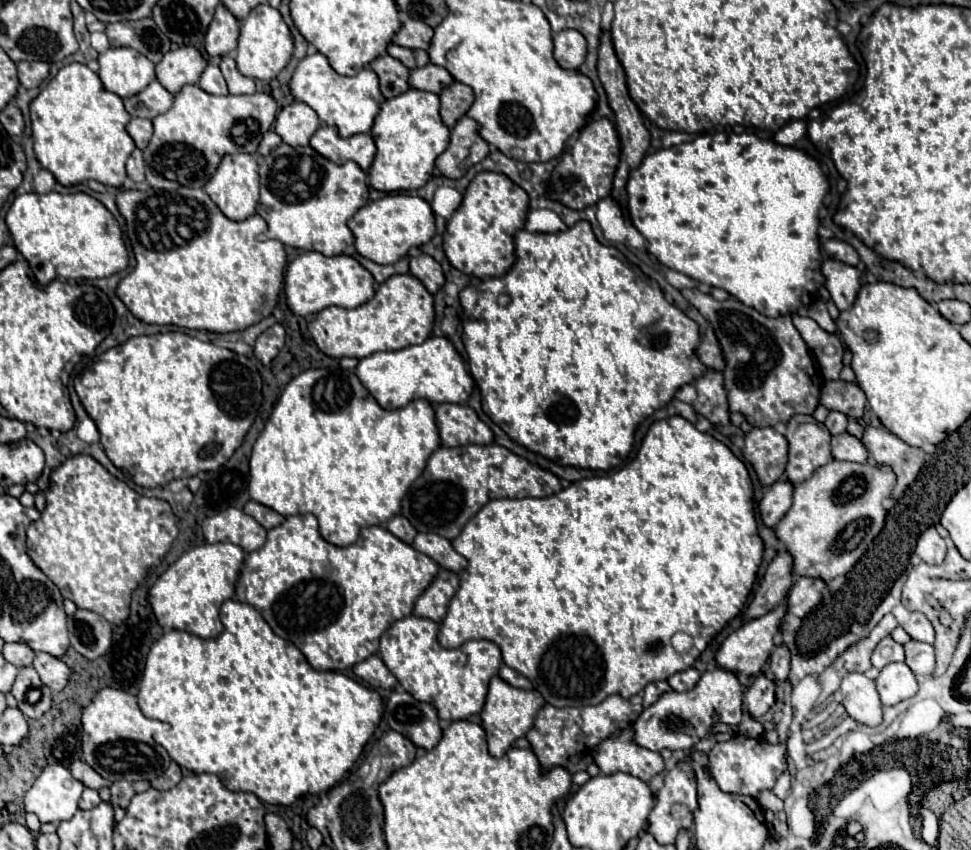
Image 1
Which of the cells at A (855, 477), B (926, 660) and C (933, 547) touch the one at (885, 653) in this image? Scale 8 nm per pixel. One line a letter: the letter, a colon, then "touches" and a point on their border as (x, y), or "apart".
A: apart
B: touches (904, 652)
C: apart

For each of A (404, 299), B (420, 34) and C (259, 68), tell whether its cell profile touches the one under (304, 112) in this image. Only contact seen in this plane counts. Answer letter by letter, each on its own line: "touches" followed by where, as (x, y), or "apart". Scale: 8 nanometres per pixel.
A: apart
B: apart
C: apart

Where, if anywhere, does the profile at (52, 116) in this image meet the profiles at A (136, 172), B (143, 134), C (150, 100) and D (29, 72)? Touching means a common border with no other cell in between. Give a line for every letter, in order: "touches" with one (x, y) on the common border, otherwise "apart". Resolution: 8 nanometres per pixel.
A: touches (126, 161)
B: touches (129, 134)
C: touches (125, 108)
D: touches (45, 81)

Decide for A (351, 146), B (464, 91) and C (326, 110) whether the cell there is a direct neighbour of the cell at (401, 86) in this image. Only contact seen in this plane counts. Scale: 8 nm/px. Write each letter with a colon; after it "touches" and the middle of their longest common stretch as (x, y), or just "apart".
A: apart
B: apart
C: touches (378, 82)

